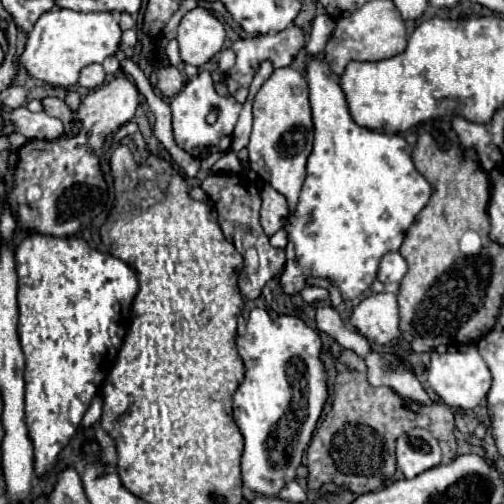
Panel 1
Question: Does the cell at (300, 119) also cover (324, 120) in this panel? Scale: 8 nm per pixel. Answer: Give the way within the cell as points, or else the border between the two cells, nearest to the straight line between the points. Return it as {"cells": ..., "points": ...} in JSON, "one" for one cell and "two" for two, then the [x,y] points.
{"cells":"two","points":[[298,199],[303,182],[305,181],[307,158],[309,158],[309,154],[313,149],[314,138],[308,80],[305,75]]}

